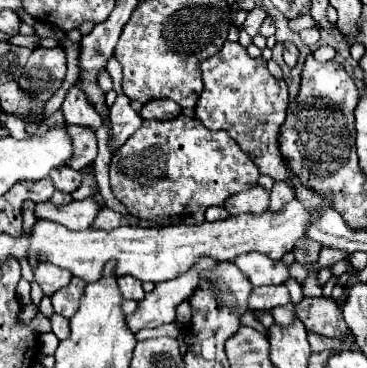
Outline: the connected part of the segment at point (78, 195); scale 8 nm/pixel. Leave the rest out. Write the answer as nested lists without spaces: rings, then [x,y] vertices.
[[[85,173],[83,174],[81,186],[71,195],[73,200],[83,200],[89,196],[93,196],[97,191],[98,186],[95,177],[91,174]]]

